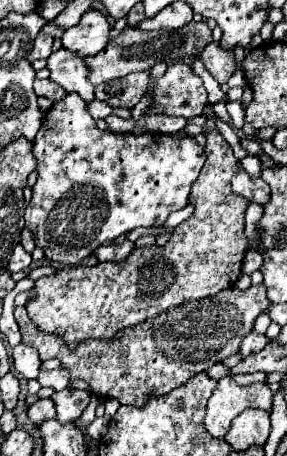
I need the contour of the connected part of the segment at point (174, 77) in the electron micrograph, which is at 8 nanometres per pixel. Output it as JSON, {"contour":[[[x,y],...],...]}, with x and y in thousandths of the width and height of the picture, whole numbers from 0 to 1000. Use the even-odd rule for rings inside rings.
{"contour":[[[610,138],[582,160],[533,186],[533,226],[540,248],[631,252],[666,261],[707,248],[721,230],[721,200],[693,164],[645,138]]]}

